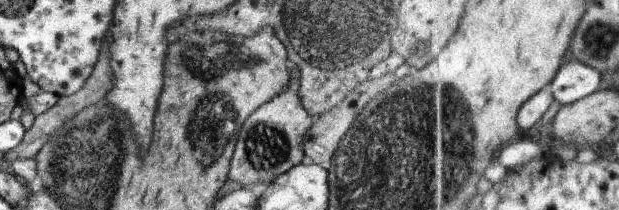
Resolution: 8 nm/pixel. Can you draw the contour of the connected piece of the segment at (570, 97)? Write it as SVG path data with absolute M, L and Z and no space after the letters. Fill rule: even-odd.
M574 57L559 69L550 88L561 104L568 105L600 91L603 80L600 70Z

